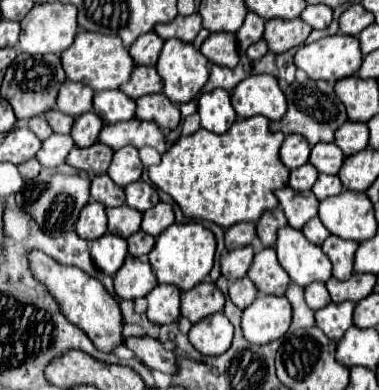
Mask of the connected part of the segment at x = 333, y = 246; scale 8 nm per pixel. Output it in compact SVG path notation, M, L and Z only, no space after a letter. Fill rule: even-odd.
M329 236L323 242L323 252L329 256L331 264L333 264L333 276L337 280L349 280L349 276L353 274L353 256L357 250L357 242L353 240L343 240L339 236Z

